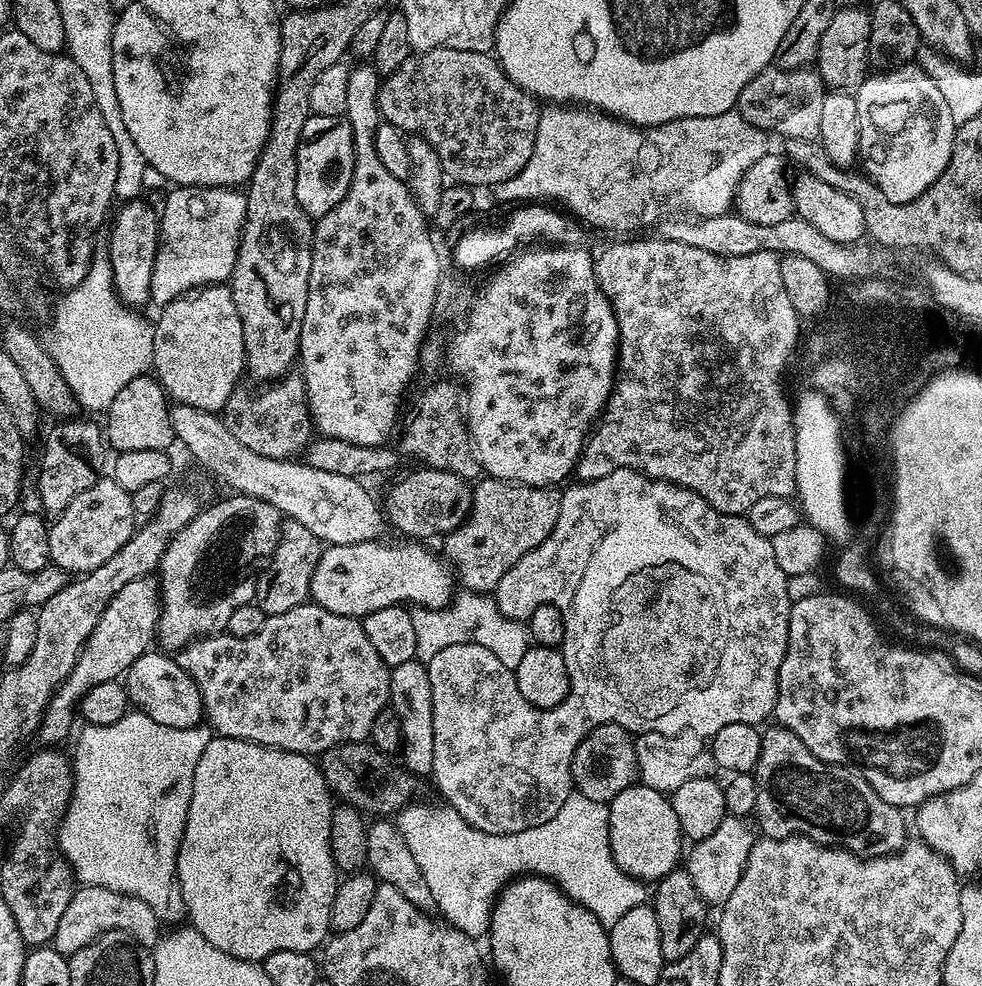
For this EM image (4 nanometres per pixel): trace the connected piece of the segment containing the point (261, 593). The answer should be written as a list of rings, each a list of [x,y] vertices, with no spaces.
[[[285,519],[280,526],[280,540],[276,549],[267,561],[268,569],[264,577],[256,580],[254,603],[262,609],[265,617],[286,614],[286,610],[294,610],[294,606],[305,603],[312,590],[314,570],[320,561],[322,542],[302,522]]]

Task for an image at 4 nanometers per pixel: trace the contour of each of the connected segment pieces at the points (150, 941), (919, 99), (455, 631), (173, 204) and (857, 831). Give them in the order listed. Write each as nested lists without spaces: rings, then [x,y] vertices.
[[[85,884],[77,887],[72,893],[70,904],[62,913],[58,921],[58,930],[54,930],[51,947],[63,956],[70,957],[82,946],[90,946],[99,936],[107,932],[122,932],[125,937],[131,938],[146,949],[155,948],[162,935],[160,919],[146,906],[142,898],[134,898],[130,894],[122,894],[114,890],[106,890],[106,886],[90,886]]]
[[[905,63],[903,68],[905,76],[869,75],[854,92],[856,105],[858,106],[858,122],[860,123],[859,159],[862,161],[862,164],[864,160],[864,165],[862,165],[863,171],[866,173],[868,179],[873,180],[878,186],[878,190],[882,190],[882,194],[886,194],[886,198],[890,198],[890,202],[898,202],[899,204],[918,198],[918,194],[925,192],[939,178],[942,170],[946,170],[946,166],[952,157],[952,147],[954,146],[954,138],[956,137],[958,127],[957,120],[950,114],[950,106],[946,106],[946,98],[942,98],[942,90],[938,90],[938,86],[934,86],[932,79],[923,70],[918,70],[915,63]]]
[[[463,591],[444,608],[425,608],[417,605],[410,610],[414,635],[417,637],[416,659],[428,663],[440,650],[454,644],[474,643],[485,646],[510,670],[515,668],[530,646],[527,627],[513,617],[504,616],[497,608],[495,597],[488,594]]]
[[[176,186],[159,209],[160,241],[154,258],[154,274],[150,274],[149,301],[163,306],[177,300],[185,292],[194,292],[207,284],[231,281],[236,251],[246,218],[247,195],[235,187],[198,188]]]
[[[771,727],[761,731],[754,769],[758,788],[754,816],[760,819],[759,831],[764,836],[807,834],[821,842],[842,842],[846,851],[865,858],[891,856],[903,849],[905,813],[901,809],[878,798],[870,782],[852,768],[822,762],[806,750],[798,734]]]

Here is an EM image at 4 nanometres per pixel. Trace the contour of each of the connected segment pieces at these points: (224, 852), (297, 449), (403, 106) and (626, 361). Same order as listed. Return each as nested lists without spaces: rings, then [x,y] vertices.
[[[213,735],[206,750],[202,750],[202,758],[198,758],[198,766],[194,766],[194,790],[190,794],[190,810],[186,814],[186,826],[176,863],[178,886],[186,902],[186,916],[191,927],[196,928],[198,934],[202,934],[206,942],[210,942],[210,946],[239,960],[263,962],[278,950],[312,952],[319,949],[330,936],[330,910],[338,883],[338,869],[330,854],[330,814],[333,807],[332,791],[326,786],[320,773],[320,765],[315,759],[249,740]]]
[[[298,374],[283,376],[279,382],[268,382],[257,392],[247,392],[244,386],[237,387],[222,410],[222,419],[242,442],[242,446],[257,449],[263,456],[275,460],[290,460],[299,457],[308,443],[314,439],[312,415],[308,409],[304,379]]]
[[[435,48],[429,52],[412,54],[407,60],[402,62],[392,73],[383,77],[380,86],[380,114],[387,123],[399,128],[401,133],[421,136],[434,146],[434,154],[438,154],[438,162],[442,162],[442,170],[449,181],[463,184],[473,190],[479,188],[491,189],[493,186],[506,182],[507,179],[514,178],[530,159],[530,154],[534,151],[535,135],[538,134],[539,116],[541,105],[535,96],[519,88],[509,76],[504,72],[500,61],[495,55],[486,52],[471,52],[470,50],[450,50],[449,48]]]
[[[652,234],[649,240],[632,240],[636,238],[620,238],[601,256],[595,257],[596,281],[612,301],[612,309],[620,331],[620,350],[616,362],[616,379],[612,385],[612,393],[600,414],[599,423],[593,427],[584,441],[584,449],[576,460],[574,476],[577,481],[606,478],[619,468],[633,468],[636,472],[645,472],[656,480],[669,480],[683,488],[697,492],[714,510],[725,512],[731,516],[746,514],[758,498],[767,496],[791,497],[796,489],[795,484],[795,430],[792,425],[793,405],[784,397],[784,388],[780,379],[784,376],[784,367],[788,359],[795,357],[798,345],[802,340],[800,332],[801,317],[794,310],[790,298],[786,294],[786,286],[782,286],[780,273],[781,257],[774,252],[758,254],[742,254],[741,256],[719,256],[710,254],[710,250],[700,250],[698,246],[686,246],[683,242],[661,240],[659,235]]]

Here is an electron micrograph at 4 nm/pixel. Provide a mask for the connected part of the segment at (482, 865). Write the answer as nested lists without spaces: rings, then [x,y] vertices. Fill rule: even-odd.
[[[573,794],[562,802],[562,810],[550,818],[550,822],[542,822],[542,826],[534,826],[530,830],[518,830],[514,834],[486,834],[474,826],[470,826],[457,814],[455,810],[443,803],[420,804],[413,802],[407,804],[401,812],[395,813],[394,823],[406,838],[406,846],[410,846],[410,854],[414,854],[418,867],[430,886],[430,894],[436,903],[435,911],[451,927],[465,932],[473,938],[487,937],[488,927],[492,921],[492,907],[496,905],[496,897],[510,881],[525,874],[542,876],[559,886],[575,904],[580,904],[604,928],[612,928],[622,914],[634,910],[634,906],[645,903],[650,892],[641,881],[628,876],[618,866],[611,854],[608,844],[608,804],[594,802],[594,798],[586,798]]]

